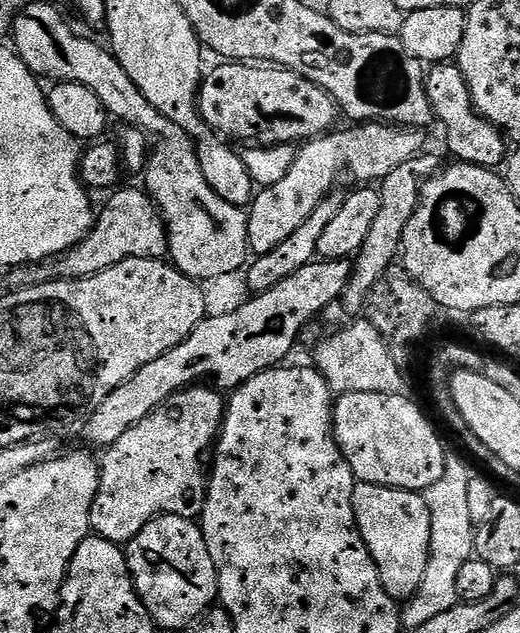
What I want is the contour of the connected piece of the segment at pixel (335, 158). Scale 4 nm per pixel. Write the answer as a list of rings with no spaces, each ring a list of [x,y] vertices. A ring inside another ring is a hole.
[[[364,121],[359,125],[348,126],[352,127],[346,128],[345,131],[333,129],[317,138],[307,140],[297,150],[296,159],[290,165],[290,173],[286,173],[286,177],[282,177],[282,181],[269,187],[261,187],[255,192],[254,198],[247,208],[248,249],[253,256],[270,253],[270,249],[282,245],[282,241],[286,241],[286,237],[290,237],[290,233],[294,233],[294,229],[298,229],[298,225],[302,225],[302,221],[306,221],[306,217],[310,217],[310,213],[314,213],[314,209],[318,209],[321,201],[332,194],[334,188],[339,184],[336,182],[339,181],[343,171],[349,171],[354,178],[360,179],[356,181],[361,184],[372,185],[377,181],[383,181],[390,172],[398,169],[398,165],[404,165],[406,161],[416,158],[425,150],[425,132],[420,129],[398,127],[383,121]]]

